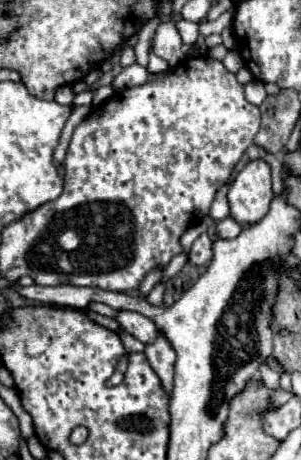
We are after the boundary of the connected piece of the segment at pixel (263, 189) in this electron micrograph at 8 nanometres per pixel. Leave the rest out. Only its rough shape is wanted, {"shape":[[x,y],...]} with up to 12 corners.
{"shape":[[253,160],[229,188],[231,218],[255,224],[269,212],[271,170]]}

